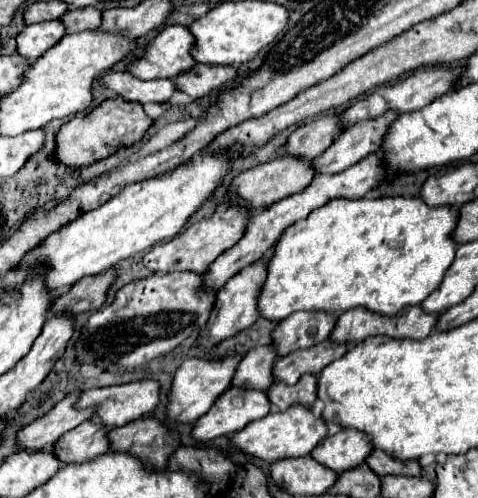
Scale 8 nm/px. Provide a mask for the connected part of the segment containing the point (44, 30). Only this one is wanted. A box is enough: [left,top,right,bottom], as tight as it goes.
[16,20,64,62]

